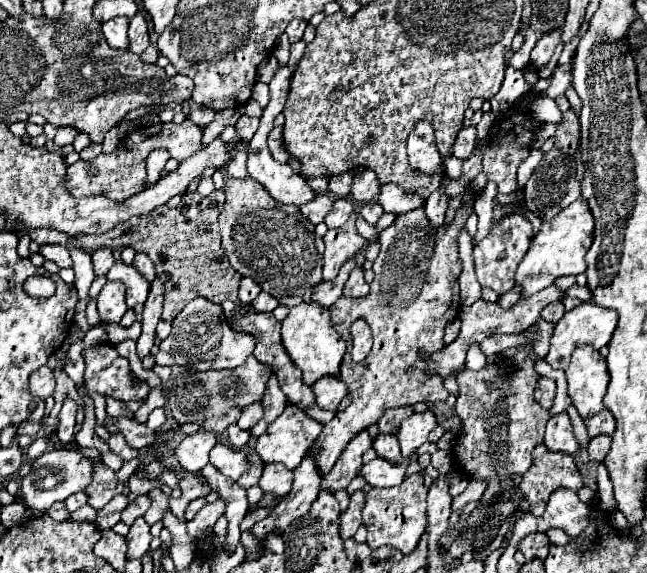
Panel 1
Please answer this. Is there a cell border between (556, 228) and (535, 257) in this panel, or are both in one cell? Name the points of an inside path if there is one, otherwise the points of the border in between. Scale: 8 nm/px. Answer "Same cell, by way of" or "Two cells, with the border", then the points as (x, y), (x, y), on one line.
Same cell, by way of (539, 256)

